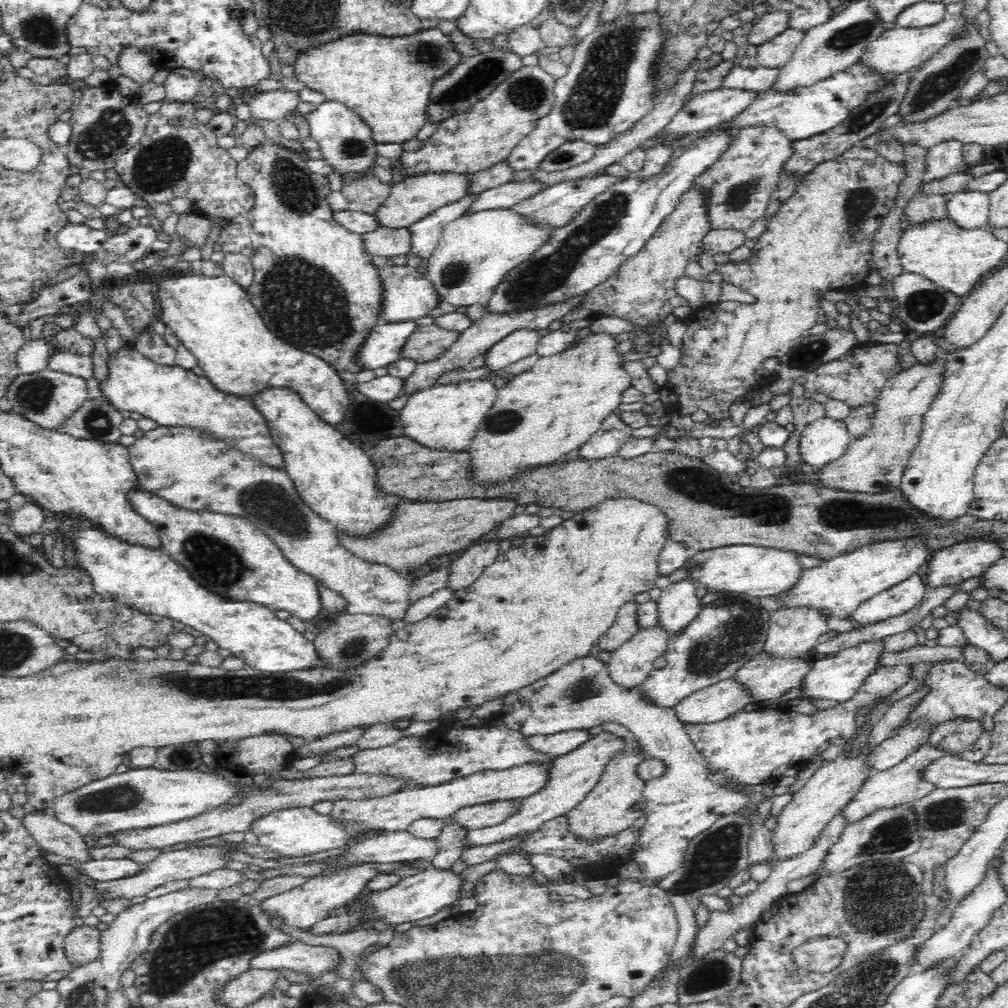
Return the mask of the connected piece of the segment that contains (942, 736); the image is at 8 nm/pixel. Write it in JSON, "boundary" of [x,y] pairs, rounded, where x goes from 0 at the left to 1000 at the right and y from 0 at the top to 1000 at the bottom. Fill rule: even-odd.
{"boundary":[[[949,710],[936,714],[929,720],[921,737],[933,739],[937,743],[956,746],[977,726],[975,716],[958,710]]]}

